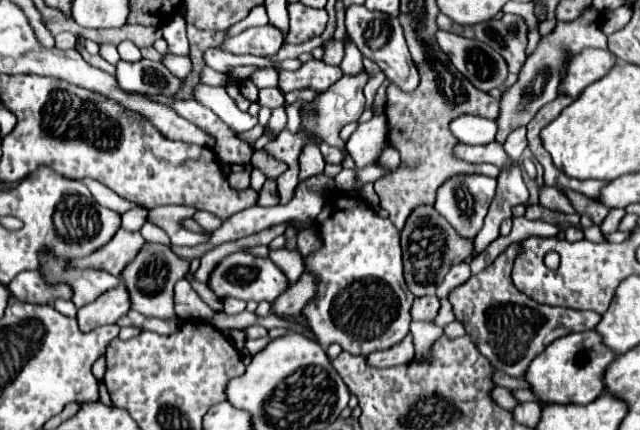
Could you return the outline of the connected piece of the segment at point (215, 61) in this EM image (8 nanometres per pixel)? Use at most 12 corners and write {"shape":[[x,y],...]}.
{"shape":[[220,48],[204,52],[204,64],[218,72],[236,66],[278,70],[278,60],[236,56]]}

